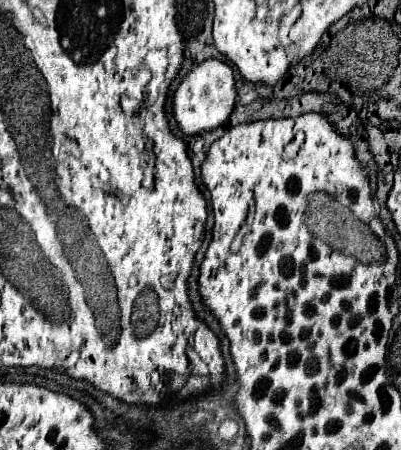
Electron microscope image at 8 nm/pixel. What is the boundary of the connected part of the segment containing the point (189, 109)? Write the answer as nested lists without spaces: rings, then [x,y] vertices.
[[[206,59],[198,65],[194,65],[178,83],[178,87],[172,93],[172,115],[176,121],[176,127],[186,137],[196,137],[206,131],[212,131],[216,127],[222,127],[228,123],[230,115],[236,107],[236,79],[232,67],[218,59]]]

